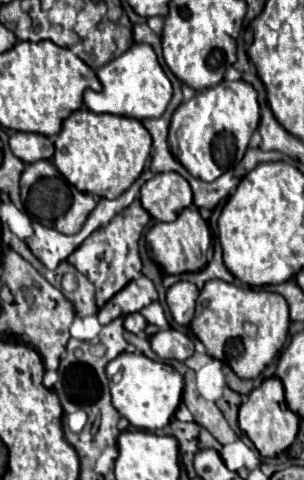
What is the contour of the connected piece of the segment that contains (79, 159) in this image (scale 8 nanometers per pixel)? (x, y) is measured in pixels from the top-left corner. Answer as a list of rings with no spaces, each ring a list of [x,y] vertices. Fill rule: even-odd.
[[[79,108],[63,122],[63,128],[57,134],[53,164],[75,188],[79,188],[79,192],[97,198],[117,198],[145,170],[151,156],[151,142],[151,134],[135,118],[95,114],[87,108]]]

